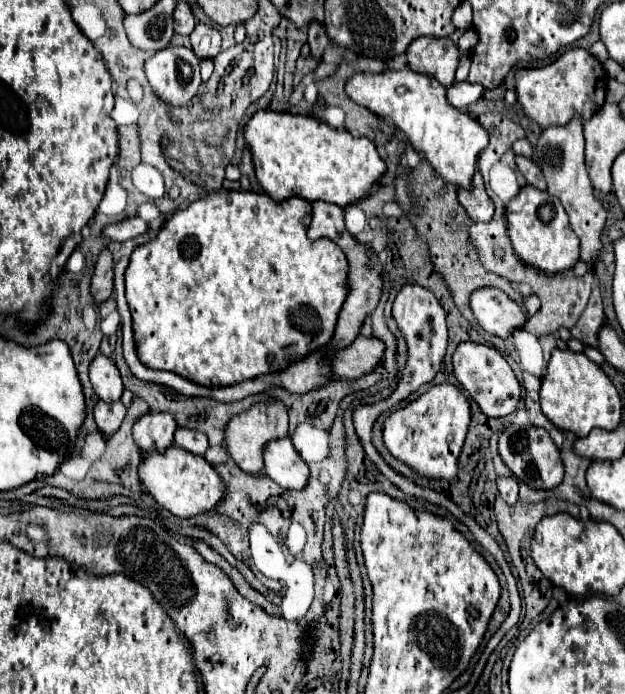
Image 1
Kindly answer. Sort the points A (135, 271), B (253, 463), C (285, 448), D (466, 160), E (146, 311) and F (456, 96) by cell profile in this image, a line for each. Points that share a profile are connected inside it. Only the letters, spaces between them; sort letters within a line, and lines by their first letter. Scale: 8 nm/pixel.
A E
B
C
D
F

